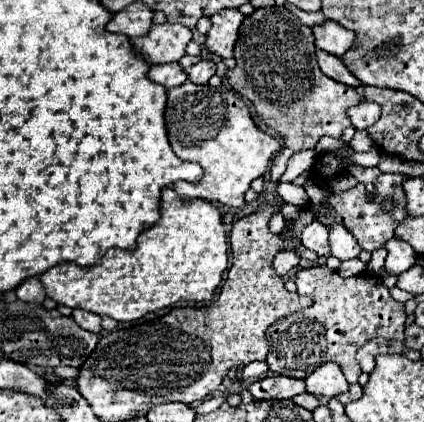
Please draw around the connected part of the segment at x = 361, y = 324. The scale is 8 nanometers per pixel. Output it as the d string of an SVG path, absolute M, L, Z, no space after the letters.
M312 266L312 268L302 268L296 274L296 286L298 286L298 294L304 294L308 298L312 298L312 306L298 310L286 318L276 320L268 330L266 330L266 338L270 342L270 354L266 358L268 368L274 374L282 374L282 376L294 376L294 378L306 378L308 374L312 374L318 366L326 364L326 362L336 362L346 380L350 384L354 384L358 380L358 376L362 374L358 362L356 362L356 350L370 338L382 336L386 340L404 340L404 322L406 322L406 314L404 314L404 304L396 302L388 288L382 284L382 278L374 276L374 274L362 274L362 276L352 276L352 278L342 278L338 272L326 268L326 266Z

